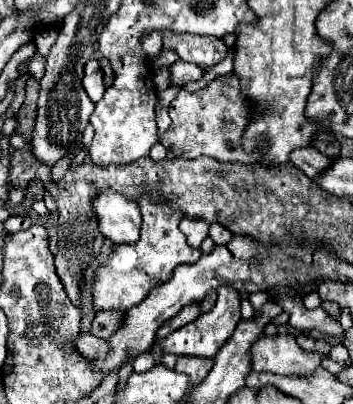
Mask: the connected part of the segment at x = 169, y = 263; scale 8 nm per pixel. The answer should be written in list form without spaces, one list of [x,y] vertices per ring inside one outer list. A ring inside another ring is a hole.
[[[142,196],[140,202],[142,212],[142,232],[140,240],[128,246],[118,246],[118,250],[110,256],[106,266],[96,272],[94,282],[94,306],[98,310],[128,310],[154,288],[156,284],[166,282],[172,276],[172,270],[182,262],[196,262],[202,256],[202,250],[192,248],[186,242],[186,236],[178,230],[178,222],[182,220],[182,212],[174,212],[166,204],[156,204],[152,196]]]

